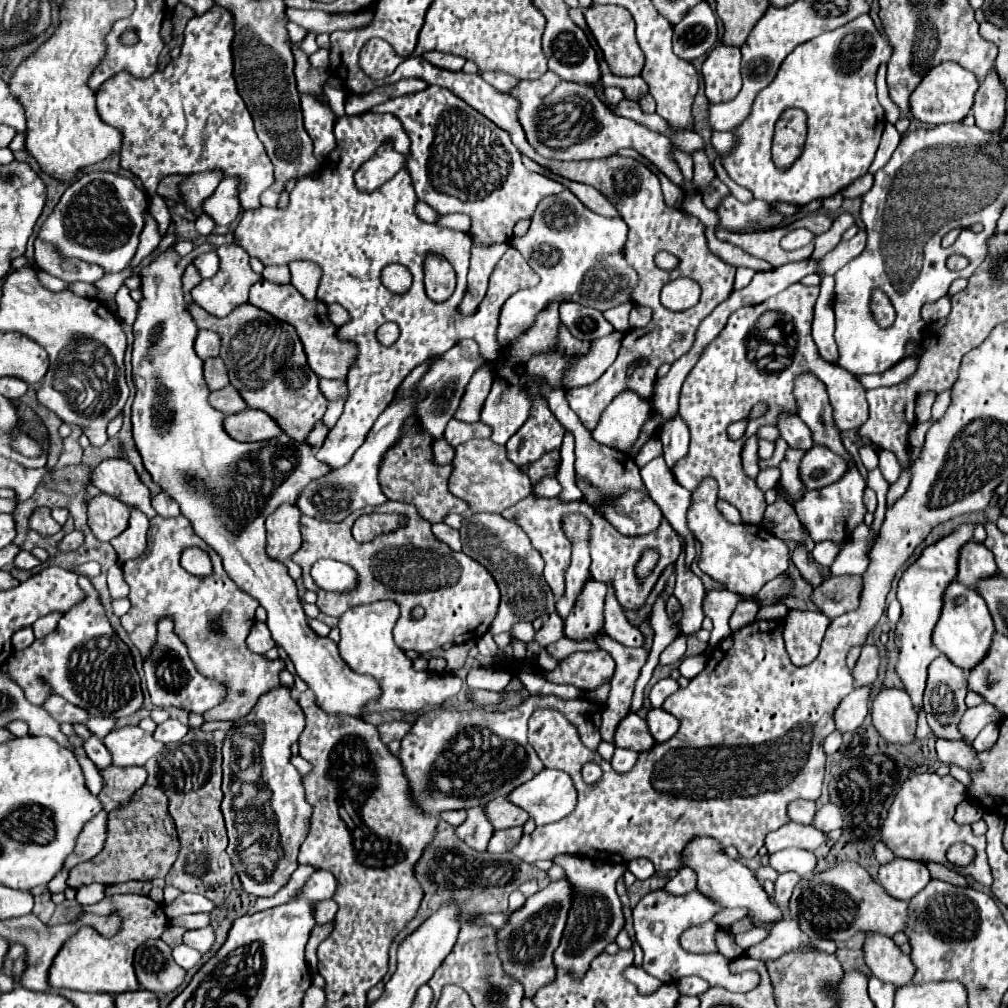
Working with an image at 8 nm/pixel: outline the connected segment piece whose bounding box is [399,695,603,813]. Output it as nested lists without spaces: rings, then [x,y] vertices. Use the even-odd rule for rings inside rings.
[[[527,695],[517,707],[501,713],[479,707],[461,713],[435,709],[413,723],[411,731],[403,737],[403,749],[399,753],[419,807],[433,813],[485,807],[491,799],[509,795],[515,787],[541,773],[545,765],[527,743],[527,719],[535,707],[555,707],[557,711],[563,711],[563,715],[579,729],[585,747],[597,751],[601,743],[599,723],[603,709],[599,703],[585,697],[561,699],[557,695]]]

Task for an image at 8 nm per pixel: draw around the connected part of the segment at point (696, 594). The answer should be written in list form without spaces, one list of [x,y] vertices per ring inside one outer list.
[[[681,551],[677,563],[677,583],[675,583],[675,597],[683,605],[683,619],[679,623],[681,631],[691,635],[701,629],[705,619],[703,601],[705,601],[705,587],[699,577],[695,577],[689,569],[685,569],[685,551]]]

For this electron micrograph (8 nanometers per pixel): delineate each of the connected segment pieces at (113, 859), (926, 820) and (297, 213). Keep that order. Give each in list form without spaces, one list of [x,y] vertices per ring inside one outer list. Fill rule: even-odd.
[[[145,785],[141,791],[133,795],[127,807],[109,813],[109,831],[107,831],[109,835],[103,851],[95,855],[95,859],[71,869],[71,875],[67,879],[69,887],[64,891],[65,898],[75,899],[75,889],[91,883],[113,885],[135,879],[135,881],[151,881],[154,887],[164,888],[165,880],[157,877],[165,877],[169,873],[181,849],[175,823],[167,811],[167,801],[169,799],[161,789]]]
[[[937,773],[913,775],[899,789],[899,795],[895,797],[895,801],[889,809],[889,815],[883,823],[881,837],[887,843],[887,847],[891,847],[895,857],[905,857],[905,859],[921,861],[921,863],[935,861],[935,863],[953,867],[963,877],[975,879],[981,885],[991,885],[993,879],[991,879],[991,869],[987,865],[987,855],[985,855],[985,837],[983,835],[977,837],[977,835],[973,835],[969,825],[957,825],[953,821],[955,807],[963,799],[967,799],[967,789],[951,775],[947,775],[947,777],[939,777]],[[959,841],[967,843],[975,849],[975,859],[965,867],[957,867],[957,865],[949,863],[945,857],[951,843],[959,843]]]
[[[363,113],[355,117],[343,115],[335,123],[335,139],[337,147],[327,155],[319,173],[297,181],[289,195],[287,209],[259,207],[243,211],[233,231],[235,243],[249,255],[257,257],[263,265],[289,265],[297,259],[317,263],[323,269],[317,299],[327,305],[339,303],[351,315],[351,323],[343,325],[339,331],[343,339],[351,339],[359,347],[359,357],[347,377],[349,399],[335,429],[329,431],[325,443],[315,453],[317,459],[331,469],[339,469],[351,461],[377,417],[385,411],[387,403],[391,403],[397,387],[423,361],[437,357],[461,339],[471,337],[481,345],[485,359],[494,362],[499,356],[496,330],[503,303],[515,291],[534,287],[540,280],[525,263],[523,255],[509,247],[491,274],[489,291],[477,313],[471,317],[459,315],[457,307],[467,289],[470,235],[425,223],[415,215],[413,207],[417,195],[406,169],[401,169],[393,179],[385,181],[371,193],[359,191],[353,181],[355,171],[369,161],[383,143],[391,143],[399,153],[409,151],[409,139],[399,119],[379,113]],[[427,251],[441,253],[457,271],[457,289],[451,299],[443,303],[431,301],[423,289],[423,259]],[[397,259],[405,259],[405,267],[413,275],[413,285],[405,293],[389,293],[381,283],[383,267],[389,263],[403,265],[403,261]],[[387,321],[397,323],[401,329],[399,339],[391,347],[383,347],[375,337],[377,329]]]

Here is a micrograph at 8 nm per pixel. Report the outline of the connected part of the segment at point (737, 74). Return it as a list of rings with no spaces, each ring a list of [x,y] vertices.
[[[719,43],[703,63],[705,95],[717,104],[732,100],[741,91],[741,51],[739,47]]]

